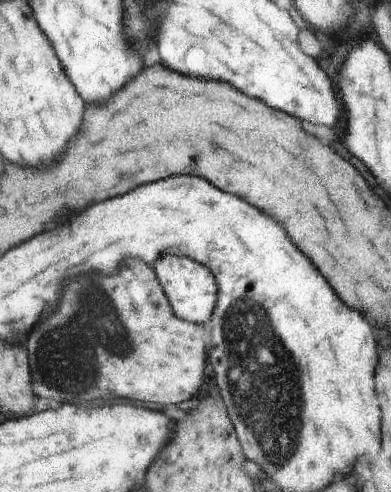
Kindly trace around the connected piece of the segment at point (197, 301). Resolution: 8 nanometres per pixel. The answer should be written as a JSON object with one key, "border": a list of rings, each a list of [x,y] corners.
{"border":[[[166,255],[162,260],[156,261],[153,266],[177,317],[189,323],[200,324],[211,320],[218,306],[219,285],[214,273],[208,267],[191,258],[176,255]]]}

